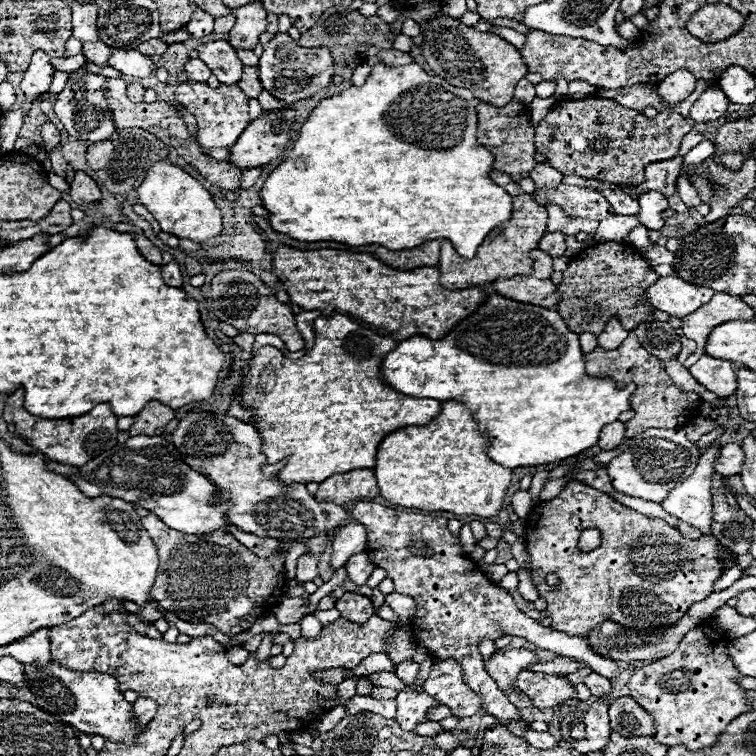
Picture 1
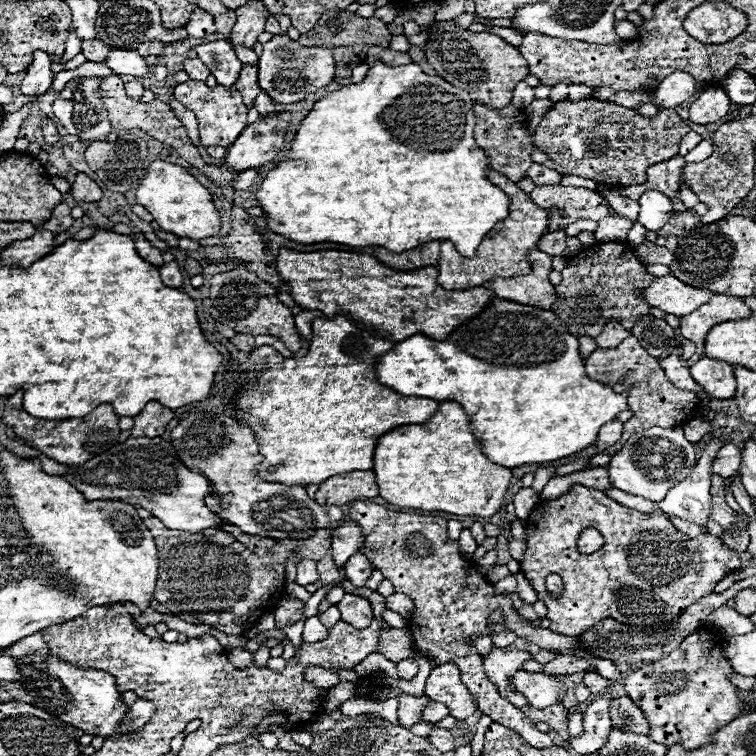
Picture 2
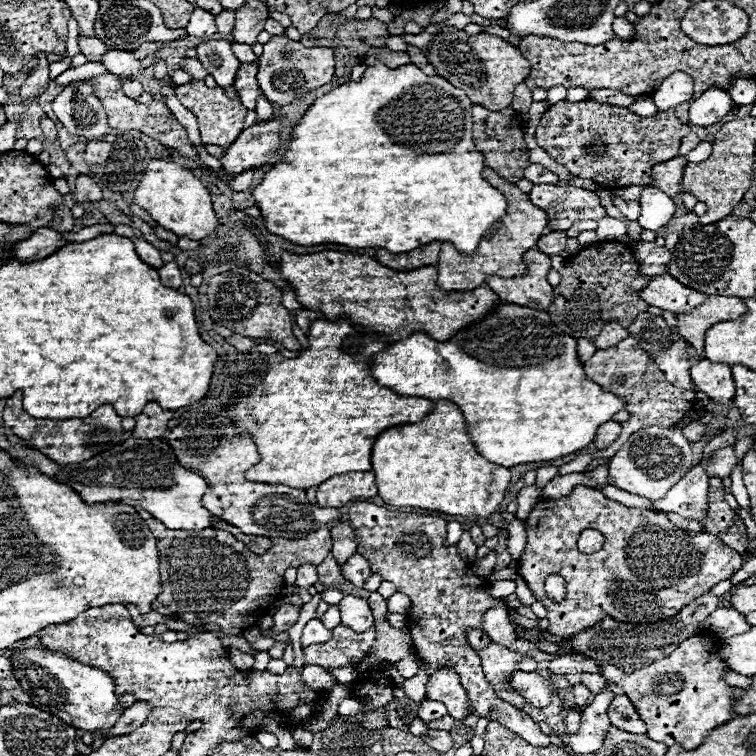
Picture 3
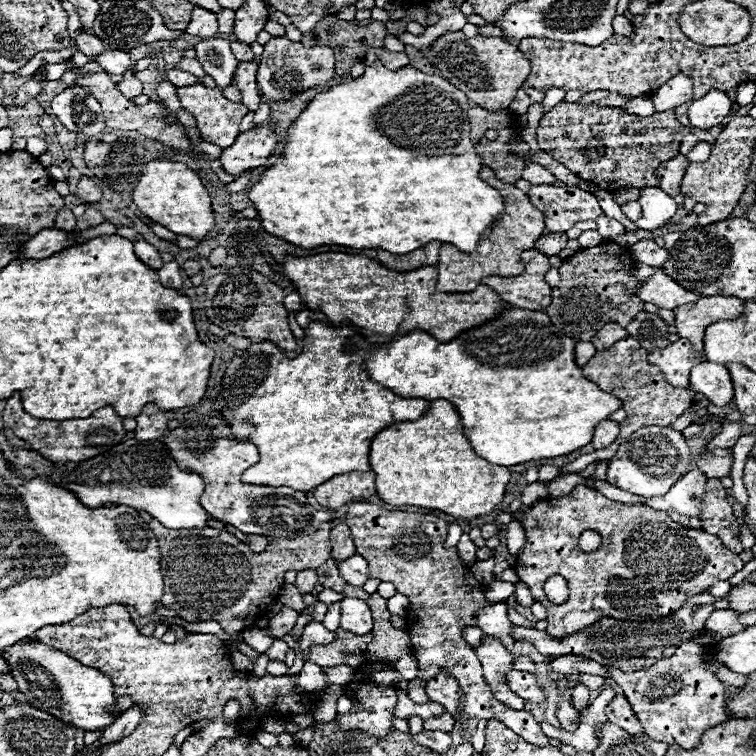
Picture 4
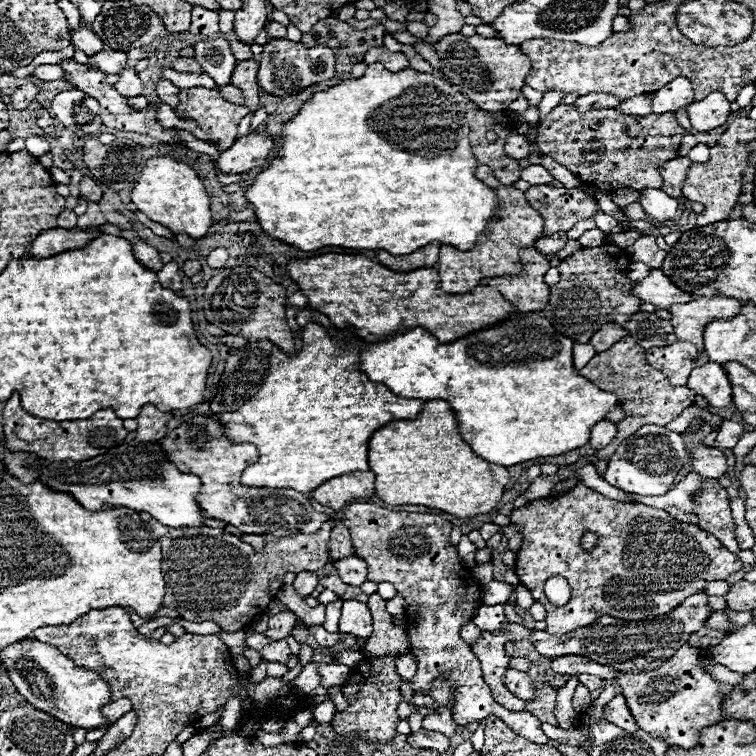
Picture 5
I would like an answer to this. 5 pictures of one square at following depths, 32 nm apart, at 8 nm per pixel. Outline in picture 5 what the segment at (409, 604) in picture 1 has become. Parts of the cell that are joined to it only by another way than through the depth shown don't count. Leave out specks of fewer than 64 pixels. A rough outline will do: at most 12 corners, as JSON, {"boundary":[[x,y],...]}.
{"boundary":[[402,596],[388,600],[386,608],[392,616],[404,614],[406,600]]}

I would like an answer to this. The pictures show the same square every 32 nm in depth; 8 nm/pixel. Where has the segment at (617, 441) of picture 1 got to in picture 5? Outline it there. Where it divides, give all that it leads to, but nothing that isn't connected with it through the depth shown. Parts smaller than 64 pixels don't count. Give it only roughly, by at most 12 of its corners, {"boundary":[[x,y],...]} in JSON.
{"boundary":[[608,420],[592,428],[590,446],[594,450],[614,440],[616,424]]}

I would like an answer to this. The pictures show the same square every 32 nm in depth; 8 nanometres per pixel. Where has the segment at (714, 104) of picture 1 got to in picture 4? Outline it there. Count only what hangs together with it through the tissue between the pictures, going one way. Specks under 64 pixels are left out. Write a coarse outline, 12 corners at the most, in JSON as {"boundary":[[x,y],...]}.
{"boundary":[[710,90],[690,104],[692,126],[708,130],[722,124],[732,100]]}

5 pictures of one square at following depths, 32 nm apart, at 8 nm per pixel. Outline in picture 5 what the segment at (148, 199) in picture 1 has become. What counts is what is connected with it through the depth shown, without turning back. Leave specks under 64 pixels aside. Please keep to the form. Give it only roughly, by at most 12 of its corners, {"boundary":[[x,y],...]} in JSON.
{"boundary":[[150,158],[132,202],[172,232],[204,238],[210,196],[198,174]]}

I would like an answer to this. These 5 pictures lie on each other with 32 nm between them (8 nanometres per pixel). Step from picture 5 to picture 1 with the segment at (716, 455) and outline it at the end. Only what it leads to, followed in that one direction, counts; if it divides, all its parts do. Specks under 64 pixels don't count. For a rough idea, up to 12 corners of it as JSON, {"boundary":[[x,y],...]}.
{"boundary":[[740,444],[720,448],[714,464],[716,474],[740,474],[744,450]]}

